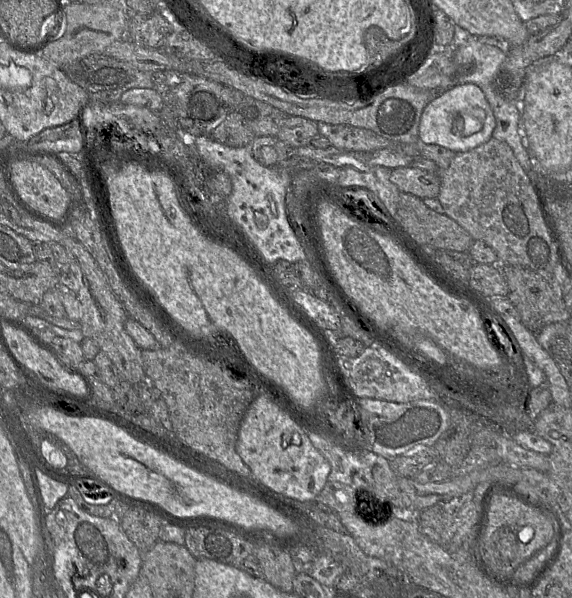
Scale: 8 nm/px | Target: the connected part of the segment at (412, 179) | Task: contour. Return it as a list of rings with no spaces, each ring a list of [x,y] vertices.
[[[398,167],[391,170],[390,181],[400,192],[412,194],[418,198],[435,198],[440,191],[438,172],[428,172],[419,168]]]

